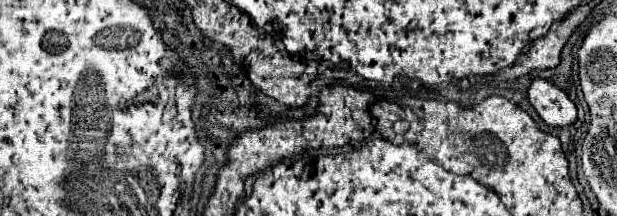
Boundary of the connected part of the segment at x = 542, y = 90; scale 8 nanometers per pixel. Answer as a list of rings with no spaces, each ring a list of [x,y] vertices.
[[[533,78],[529,84],[529,102],[549,126],[567,126],[577,120],[577,108],[569,96],[545,78]]]

